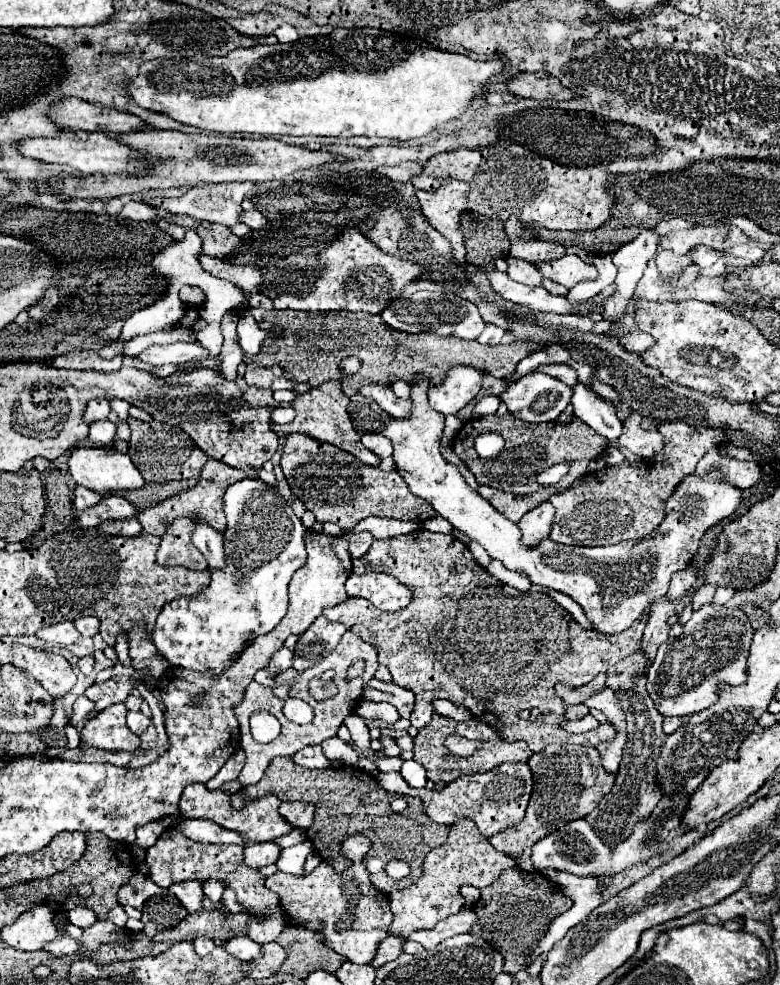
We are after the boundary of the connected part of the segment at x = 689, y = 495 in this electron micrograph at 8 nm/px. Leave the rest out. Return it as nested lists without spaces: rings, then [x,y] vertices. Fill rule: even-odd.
[[[418,376],[412,384],[418,386],[412,386],[414,406],[410,416],[390,420],[382,428],[382,434],[392,440],[396,470],[402,474],[408,488],[416,496],[428,500],[440,516],[448,518],[454,528],[478,542],[492,558],[500,558],[508,570],[526,572],[534,584],[572,596],[594,622],[594,630],[602,634],[618,634],[628,630],[654,598],[666,594],[672,574],[690,564],[704,532],[728,518],[742,502],[742,488],[726,482],[718,468],[710,468],[704,474],[688,474],[676,486],[672,496],[664,502],[666,516],[650,538],[602,548],[566,546],[550,538],[540,540],[536,546],[524,546],[518,524],[506,520],[494,506],[490,506],[488,500],[466,484],[458,466],[444,460],[440,452],[444,416],[428,404],[426,392],[430,384],[426,378]]]

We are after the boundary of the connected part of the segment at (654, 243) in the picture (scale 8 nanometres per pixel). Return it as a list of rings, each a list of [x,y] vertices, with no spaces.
[[[654,228],[642,230],[638,238],[624,244],[612,254],[614,264],[618,266],[616,292],[606,300],[606,320],[620,320],[620,314],[626,310],[628,300],[632,298],[638,280],[644,274],[646,262],[656,254],[662,236]]]

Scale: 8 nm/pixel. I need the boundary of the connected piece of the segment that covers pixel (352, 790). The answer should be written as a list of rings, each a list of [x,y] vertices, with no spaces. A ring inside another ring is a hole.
[[[276,756],[270,766],[266,768],[266,774],[258,784],[252,784],[246,788],[248,798],[260,798],[262,794],[278,794],[284,802],[286,800],[304,800],[320,804],[314,816],[312,828],[306,832],[308,840],[312,842],[314,850],[328,862],[336,872],[344,872],[348,866],[352,866],[352,860],[342,856],[342,838],[348,836],[366,836],[372,846],[368,854],[362,858],[362,864],[366,866],[370,880],[374,888],[380,892],[394,892],[402,890],[406,886],[412,886],[420,878],[420,866],[426,858],[426,854],[432,848],[438,848],[448,838],[448,824],[438,824],[430,820],[424,812],[424,802],[420,798],[404,796],[408,802],[408,808],[404,812],[392,812],[390,804],[396,794],[386,792],[378,786],[376,778],[360,768],[354,766],[338,766],[338,768],[324,768],[324,770],[310,770],[296,766],[288,756]],[[390,860],[406,860],[412,868],[408,878],[394,880],[386,874],[386,864]]]

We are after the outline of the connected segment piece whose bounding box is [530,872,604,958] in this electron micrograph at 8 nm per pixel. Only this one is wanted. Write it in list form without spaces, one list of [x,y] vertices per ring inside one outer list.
[[[560,872],[558,884],[562,886],[562,892],[572,898],[574,906],[570,910],[562,912],[550,924],[550,930],[546,932],[546,936],[542,938],[542,942],[538,944],[538,948],[534,950],[534,954],[530,958],[538,958],[542,952],[548,952],[554,946],[554,942],[558,942],[568,932],[568,928],[576,926],[594,908],[604,904],[604,898],[602,898],[604,886],[602,886],[602,882],[598,878],[580,878],[580,876],[574,876],[574,874]]]

